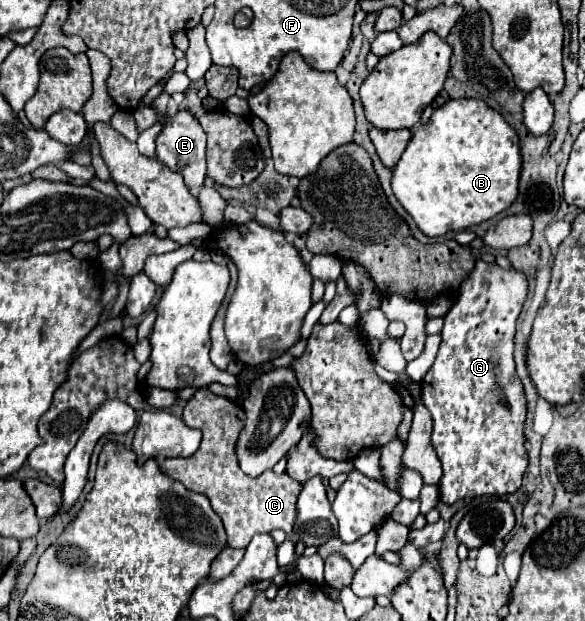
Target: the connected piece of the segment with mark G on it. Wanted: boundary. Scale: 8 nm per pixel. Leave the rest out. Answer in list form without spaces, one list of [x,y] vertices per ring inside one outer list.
[[[482,259],[476,261],[474,271],[468,275],[468,279],[460,285],[460,297],[458,303],[448,311],[448,315],[444,317],[444,329],[442,329],[442,343],[440,343],[440,351],[436,355],[434,365],[430,367],[430,371],[426,373],[426,377],[422,379],[422,401],[428,407],[428,411],[432,413],[432,421],[434,421],[434,431],[432,431],[432,447],[442,463],[442,481],[440,481],[440,499],[448,505],[452,505],[458,499],[466,499],[466,497],[478,497],[478,495],[510,495],[516,493],[522,485],[522,477],[524,471],[528,469],[528,451],[524,447],[526,437],[524,437],[524,421],[526,421],[526,395],[524,387],[516,375],[516,367],[514,367],[514,333],[516,333],[516,319],[520,315],[520,309],[524,305],[526,293],[528,293],[528,281],[526,275],[514,267],[502,269],[496,263],[484,263]]]

